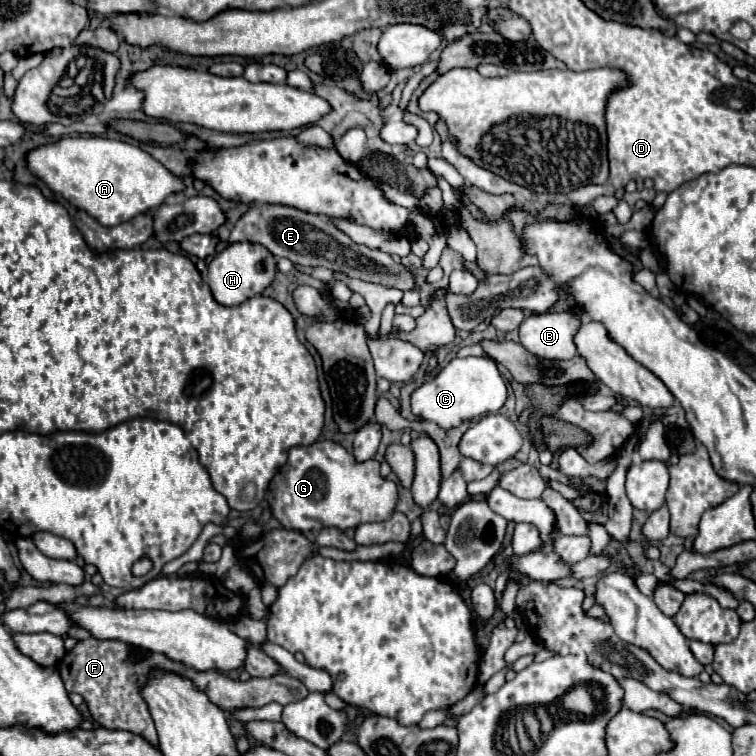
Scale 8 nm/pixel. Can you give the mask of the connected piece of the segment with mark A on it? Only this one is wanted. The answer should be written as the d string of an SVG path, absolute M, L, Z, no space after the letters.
M62 137L26 153L26 165L50 191L62 195L74 207L88 211L106 227L120 225L140 213L148 213L164 199L184 189L182 179L136 145L108 137Z

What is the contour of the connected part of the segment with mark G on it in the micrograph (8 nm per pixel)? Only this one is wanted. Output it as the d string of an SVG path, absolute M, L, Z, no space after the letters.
M316 441L312 445L294 447L288 451L288 459L290 461L286 461L286 465L280 467L266 491L266 501L270 503L274 517L280 521L284 529L320 531L322 527L334 527L346 531L368 521L386 521L396 509L396 483L380 475L380 463L376 459L358 463L354 461L352 453L348 453L340 443L334 441Z

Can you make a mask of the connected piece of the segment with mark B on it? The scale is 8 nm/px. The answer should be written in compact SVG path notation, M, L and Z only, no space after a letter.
M540 313L530 315L520 325L520 343L540 359L570 359L576 357L572 341L580 327L580 319L570 313Z

